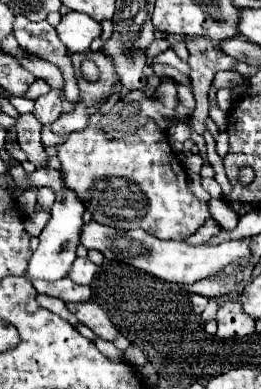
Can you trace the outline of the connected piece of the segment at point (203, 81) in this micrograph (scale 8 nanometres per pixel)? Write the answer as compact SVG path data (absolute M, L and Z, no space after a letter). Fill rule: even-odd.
M193 37L187 41L187 51L189 51L189 67L191 67L191 87L193 95L197 101L197 109L191 117L191 123L199 135L205 131L205 121L207 121L207 91L211 87L211 81L217 71L221 69L233 69L237 63L233 57L227 57L221 49L215 49L215 43L203 37Z

